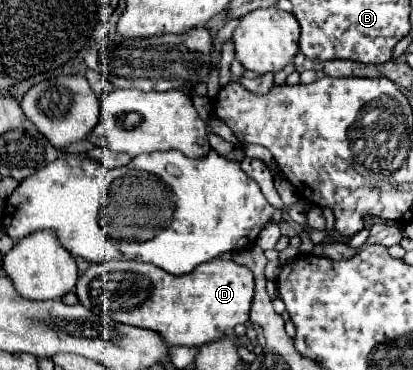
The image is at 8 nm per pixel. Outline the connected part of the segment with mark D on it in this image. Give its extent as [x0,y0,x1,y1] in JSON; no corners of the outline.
[77,258,253,346]

